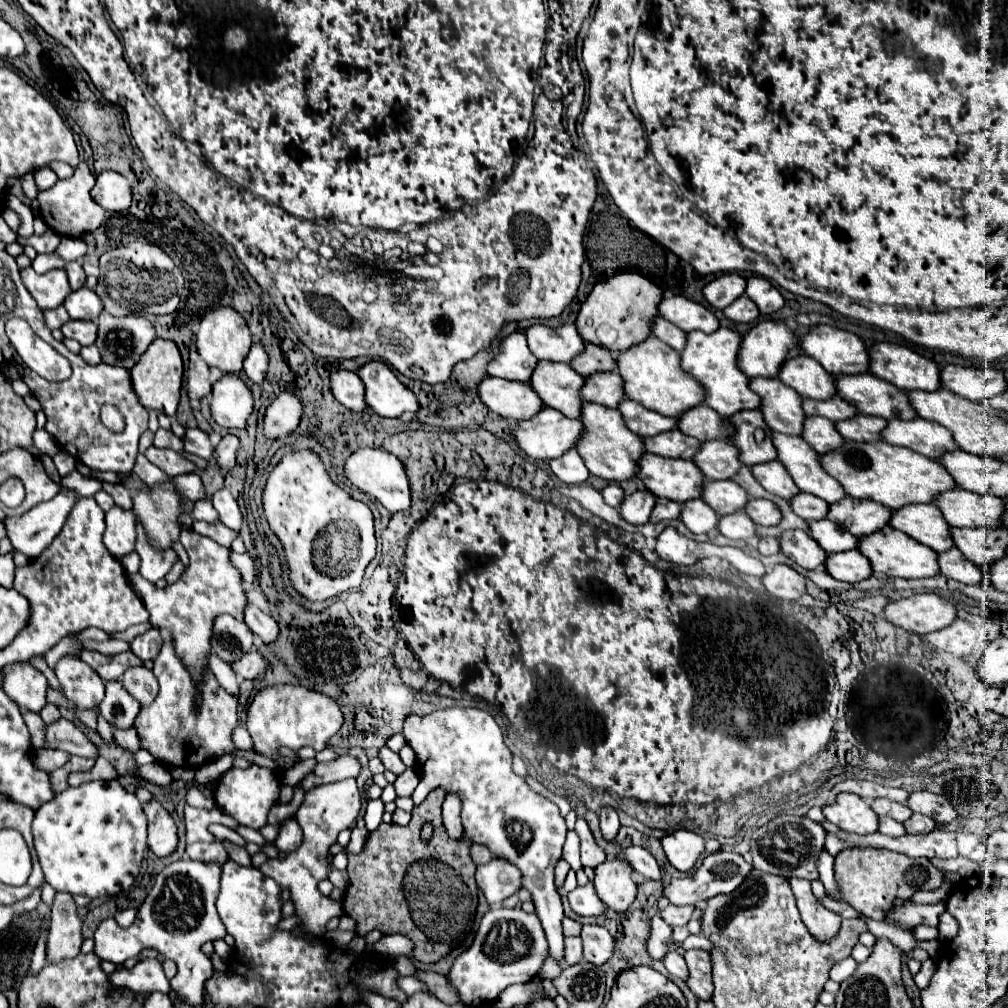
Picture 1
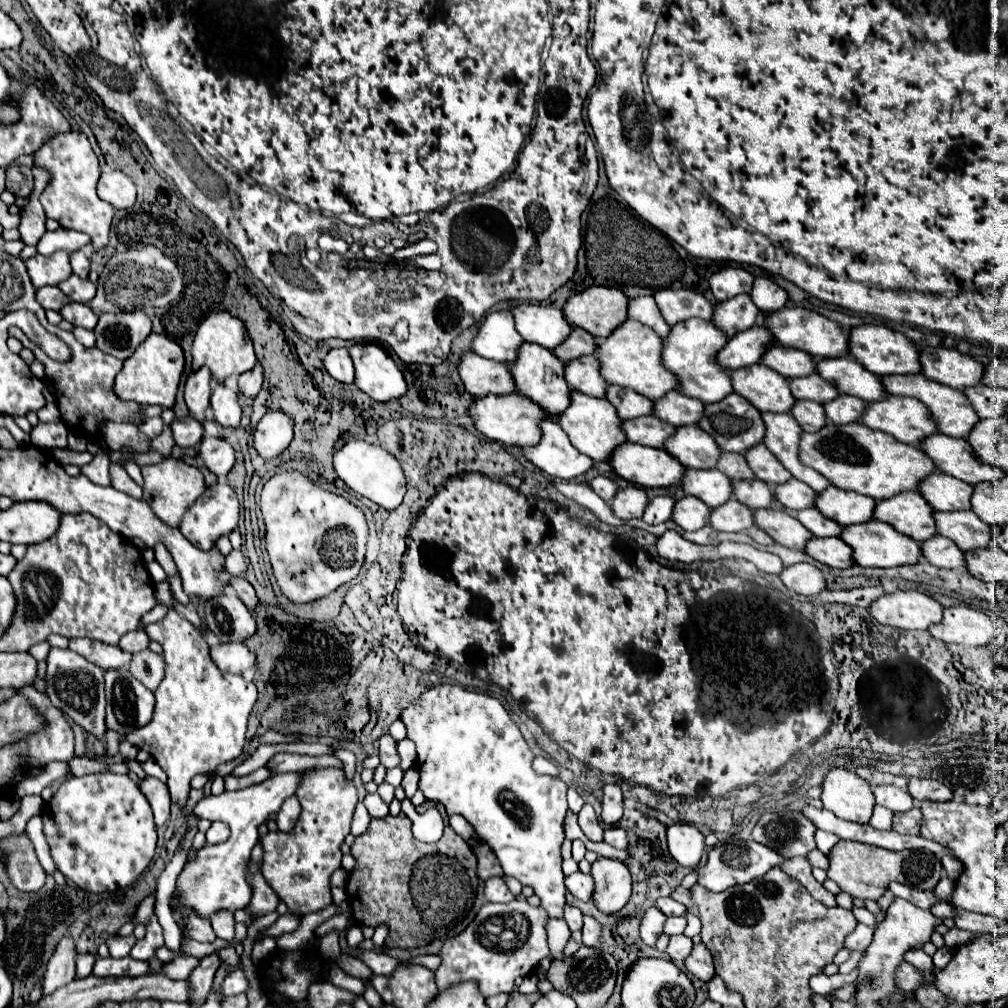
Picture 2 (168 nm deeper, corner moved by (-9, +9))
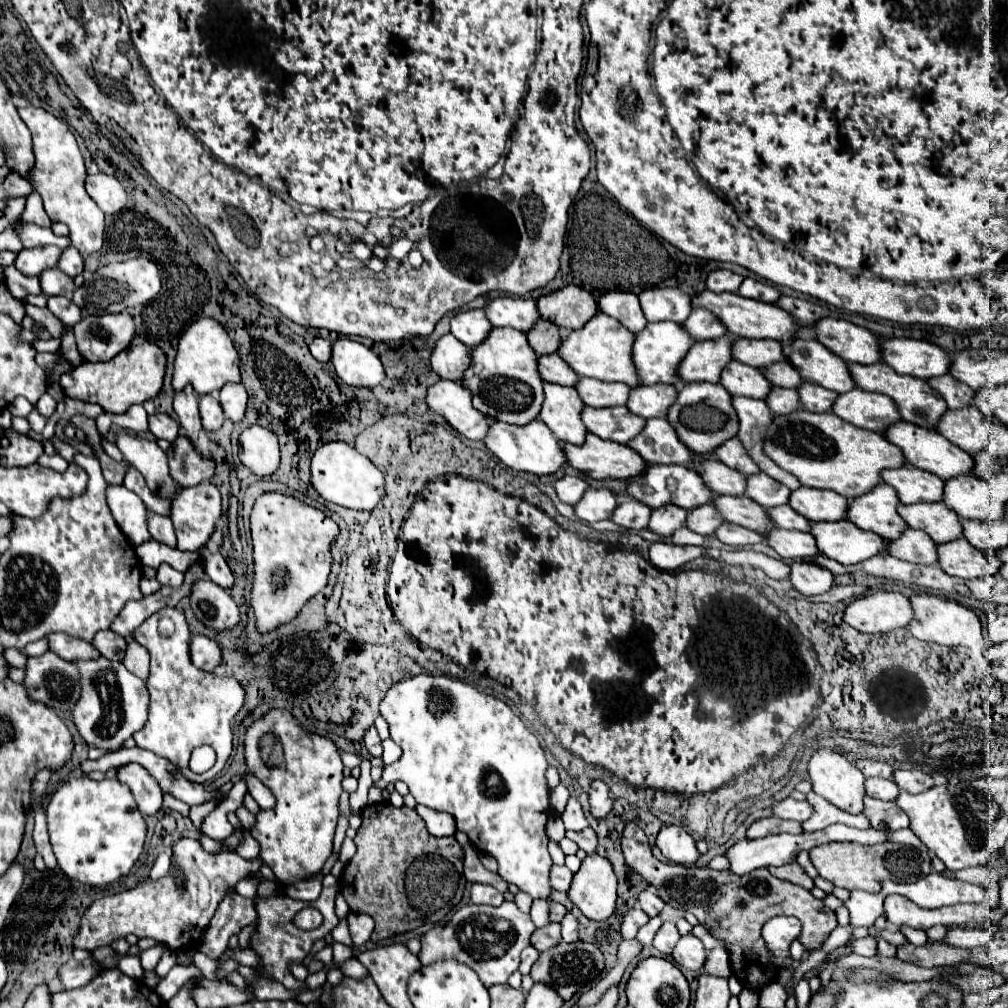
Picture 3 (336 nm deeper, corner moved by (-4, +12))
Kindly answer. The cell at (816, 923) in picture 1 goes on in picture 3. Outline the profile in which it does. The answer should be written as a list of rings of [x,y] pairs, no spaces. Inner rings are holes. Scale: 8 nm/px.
[[[791,862],[791,864],[785,864],[785,866],[777,866],[777,868],[769,868],[769,872],[781,880],[787,880],[787,882],[793,882],[793,884],[799,884],[807,890],[813,890],[815,888],[815,882],[807,876],[807,872],[797,864],[797,862]]]

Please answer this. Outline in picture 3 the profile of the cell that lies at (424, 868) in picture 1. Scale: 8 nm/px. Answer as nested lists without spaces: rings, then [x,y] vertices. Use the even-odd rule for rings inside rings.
[[[379,802],[365,806],[361,810],[363,824],[357,830],[355,846],[357,852],[345,866],[339,878],[339,892],[347,900],[351,912],[369,914],[375,920],[375,930],[371,934],[373,942],[391,938],[395,934],[407,934],[427,922],[439,922],[437,910],[451,912],[465,890],[463,876],[463,852],[453,836],[437,838],[427,832],[425,820],[411,808],[395,808],[389,802]]]

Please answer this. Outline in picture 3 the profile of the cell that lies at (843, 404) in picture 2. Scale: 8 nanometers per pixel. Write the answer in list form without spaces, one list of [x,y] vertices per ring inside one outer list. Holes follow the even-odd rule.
[[[805,382],[803,386],[797,388],[799,396],[801,396],[801,404],[803,408],[807,408],[809,412],[831,412],[833,410],[833,402],[837,400],[837,392],[831,392],[823,386],[817,386],[813,382]]]

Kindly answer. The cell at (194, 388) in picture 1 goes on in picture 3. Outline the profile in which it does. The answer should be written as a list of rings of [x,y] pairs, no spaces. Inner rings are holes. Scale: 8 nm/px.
[[[191,384],[175,394],[173,408],[177,412],[177,420],[181,424],[181,430],[195,444],[197,442],[197,434],[201,432],[203,426],[201,426],[201,416],[199,416],[199,396],[191,388]]]

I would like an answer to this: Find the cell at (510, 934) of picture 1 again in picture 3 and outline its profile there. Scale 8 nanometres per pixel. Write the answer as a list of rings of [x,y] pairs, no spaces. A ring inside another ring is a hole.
[[[503,902],[501,906],[467,904],[455,912],[447,926],[423,934],[419,960],[423,966],[443,960],[457,960],[475,970],[479,980],[491,988],[495,984],[505,984],[507,978],[517,970],[519,956],[523,948],[531,946],[533,932],[535,924],[531,924],[531,916],[521,912],[515,902]]]

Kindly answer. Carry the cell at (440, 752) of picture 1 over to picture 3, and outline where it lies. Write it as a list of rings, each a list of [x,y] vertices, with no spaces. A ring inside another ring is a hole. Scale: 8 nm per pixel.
[[[419,674],[393,684],[381,702],[381,716],[389,722],[391,740],[401,746],[403,756],[385,768],[377,786],[385,788],[389,782],[403,780],[419,804],[451,814],[457,822],[457,830],[467,832],[477,850],[487,852],[497,860],[499,876],[503,880],[515,884],[533,900],[549,900],[549,870],[553,864],[545,832],[551,810],[549,784],[545,778],[549,764],[537,738],[527,730],[521,718],[499,698],[479,692],[467,682],[433,674]]]

